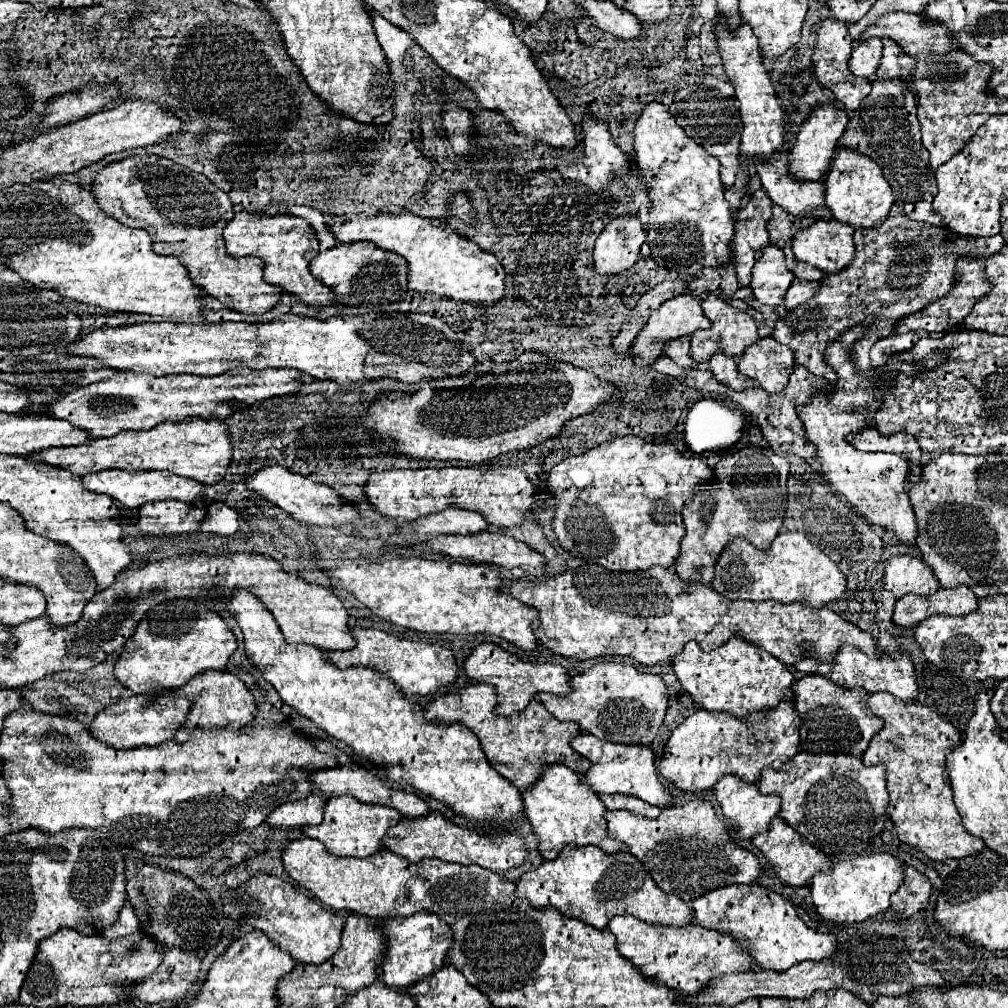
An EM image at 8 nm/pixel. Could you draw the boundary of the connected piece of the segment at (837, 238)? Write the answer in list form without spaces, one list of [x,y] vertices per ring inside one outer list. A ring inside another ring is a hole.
[[[814,220],[808,228],[796,232],[796,234],[798,236],[792,238],[794,256],[802,262],[814,264],[816,268],[824,270],[826,274],[840,272],[854,258],[854,242],[852,242],[854,228],[848,226],[848,224],[842,224],[842,222],[836,222],[836,220]]]

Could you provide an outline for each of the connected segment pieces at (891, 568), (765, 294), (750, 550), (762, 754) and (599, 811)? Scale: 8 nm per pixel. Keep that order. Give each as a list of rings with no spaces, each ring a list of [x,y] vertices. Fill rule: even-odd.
[[[898,554],[886,562],[884,590],[890,590],[896,598],[904,594],[930,596],[940,588],[934,572],[912,554]]]
[[[772,244],[762,248],[760,260],[752,268],[752,292],[762,304],[778,306],[784,302],[784,294],[796,276],[788,272],[784,264],[784,252]]]
[[[780,532],[770,550],[758,550],[748,540],[736,538],[716,562],[714,590],[732,600],[776,600],[782,604],[802,602],[812,608],[826,606],[842,596],[846,590],[846,578],[838,566],[816,548],[802,532]]]
[[[780,702],[774,710],[752,714],[748,720],[740,720],[730,716],[728,712],[706,712],[698,710],[692,716],[688,716],[670,736],[670,740],[664,746],[664,756],[660,762],[660,774],[672,782],[678,790],[684,792],[702,792],[714,788],[714,784],[726,774],[734,774],[742,778],[744,782],[756,784],[760,780],[760,772],[764,768],[774,768],[780,770],[784,762],[788,762],[794,754],[798,754],[798,726],[800,726],[800,716],[794,712],[792,702]]]
[[[552,764],[544,768],[540,780],[532,784],[532,788],[522,792],[524,812],[538,836],[538,850],[544,860],[554,860],[568,842],[576,844],[594,844],[606,854],[624,852],[626,846],[610,840],[606,836],[606,820],[604,820],[604,804],[600,802],[598,794],[584,782],[580,782],[578,774],[566,766]]]

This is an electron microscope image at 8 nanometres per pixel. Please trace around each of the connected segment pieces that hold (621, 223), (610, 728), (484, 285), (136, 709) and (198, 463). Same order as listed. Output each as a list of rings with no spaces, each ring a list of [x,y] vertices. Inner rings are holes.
[[[640,218],[610,220],[594,246],[594,266],[600,274],[616,274],[638,260],[640,246],[646,240],[646,226]]]
[[[600,662],[578,676],[570,678],[572,692],[566,696],[538,694],[538,700],[558,720],[570,720],[580,726],[582,732],[594,734],[620,744],[644,744],[650,746],[660,726],[664,724],[668,708],[668,692],[660,676],[642,674],[630,664]]]
[[[380,214],[376,218],[340,222],[338,216],[332,216],[328,226],[338,242],[370,240],[384,250],[404,256],[410,268],[408,288],[416,294],[434,294],[456,302],[470,302],[472,306],[494,306],[504,298],[506,272],[498,258],[448,228],[436,228],[430,218],[420,218],[414,214]]]
[[[168,692],[160,694],[160,702],[156,702],[152,696],[130,696],[130,698],[122,698],[110,706],[106,706],[102,712],[96,714],[96,718],[92,720],[92,724],[88,726],[88,732],[116,748],[116,750],[128,750],[128,748],[136,748],[136,746],[158,746],[164,744],[168,740],[174,740],[176,730],[180,728],[180,724],[184,724],[188,710],[192,706],[190,698],[182,698],[182,696],[170,696]]]
[[[182,420],[176,424],[160,424],[152,430],[124,430],[112,438],[98,438],[84,446],[72,448],[50,448],[36,452],[36,460],[50,466],[66,468],[76,476],[86,476],[88,472],[120,468],[128,472],[138,470],[168,470],[178,476],[194,478],[204,484],[222,482],[226,468],[232,462],[232,442],[226,422],[220,420]]]

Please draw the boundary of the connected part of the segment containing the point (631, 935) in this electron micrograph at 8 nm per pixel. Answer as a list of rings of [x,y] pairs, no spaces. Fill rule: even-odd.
[[[616,916],[608,922],[610,932],[616,936],[616,948],[620,956],[626,956],[646,978],[664,984],[684,996],[696,994],[712,978],[728,972],[748,972],[752,966],[752,956],[746,950],[736,948],[732,936],[720,934],[716,930],[706,930],[698,924],[688,926],[662,926],[648,924],[634,916]]]

